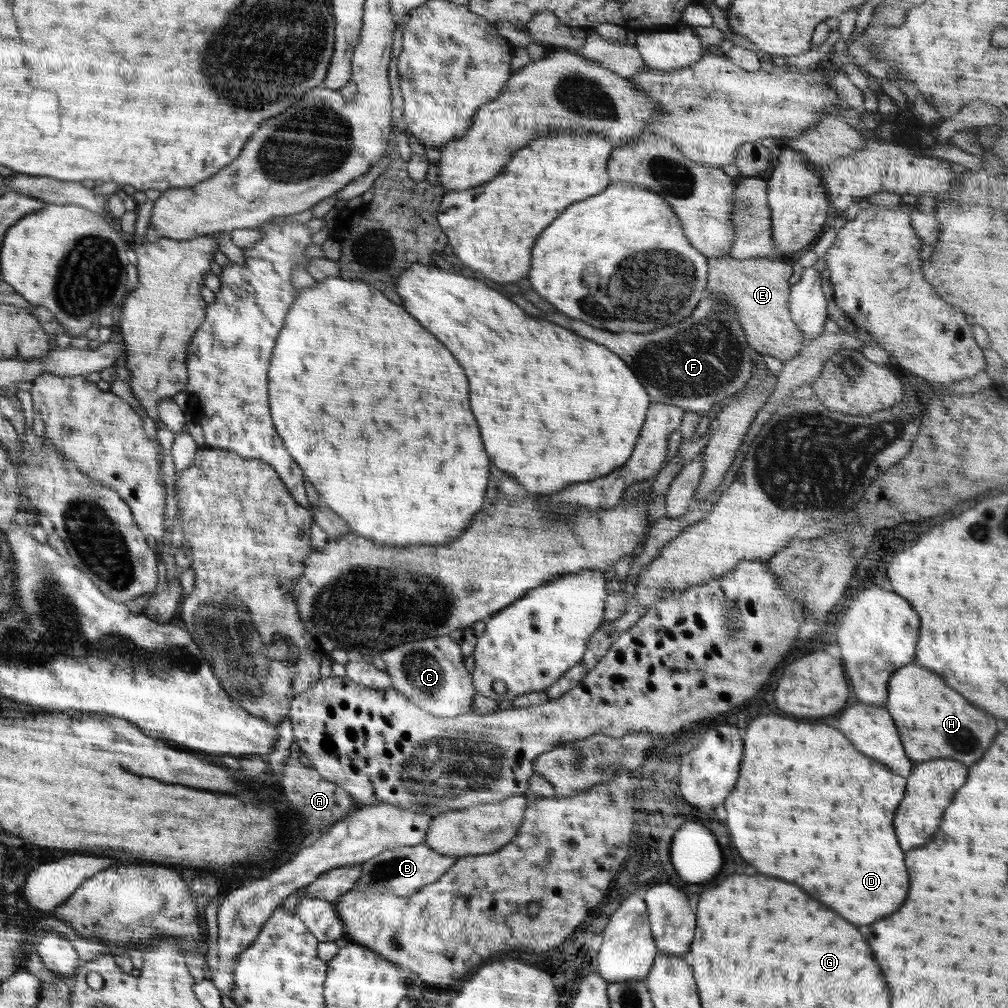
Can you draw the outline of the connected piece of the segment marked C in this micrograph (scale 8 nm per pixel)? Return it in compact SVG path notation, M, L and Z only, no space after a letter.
M479 620L448 636L407 642L382 651L378 655L386 662L386 672L391 678L392 688L410 699L416 708L432 716L452 718L474 712L473 698L477 690L471 672L464 667L464 660L473 654L484 629L485 620Z

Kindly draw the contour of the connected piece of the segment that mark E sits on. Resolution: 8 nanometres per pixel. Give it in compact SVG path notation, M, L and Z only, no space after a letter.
M726 256L706 260L709 268L706 290L708 294L717 294L737 310L738 322L750 348L783 363L794 359L810 340L798 328L790 314L791 284L788 279L793 273L792 266L768 258L737 260Z

